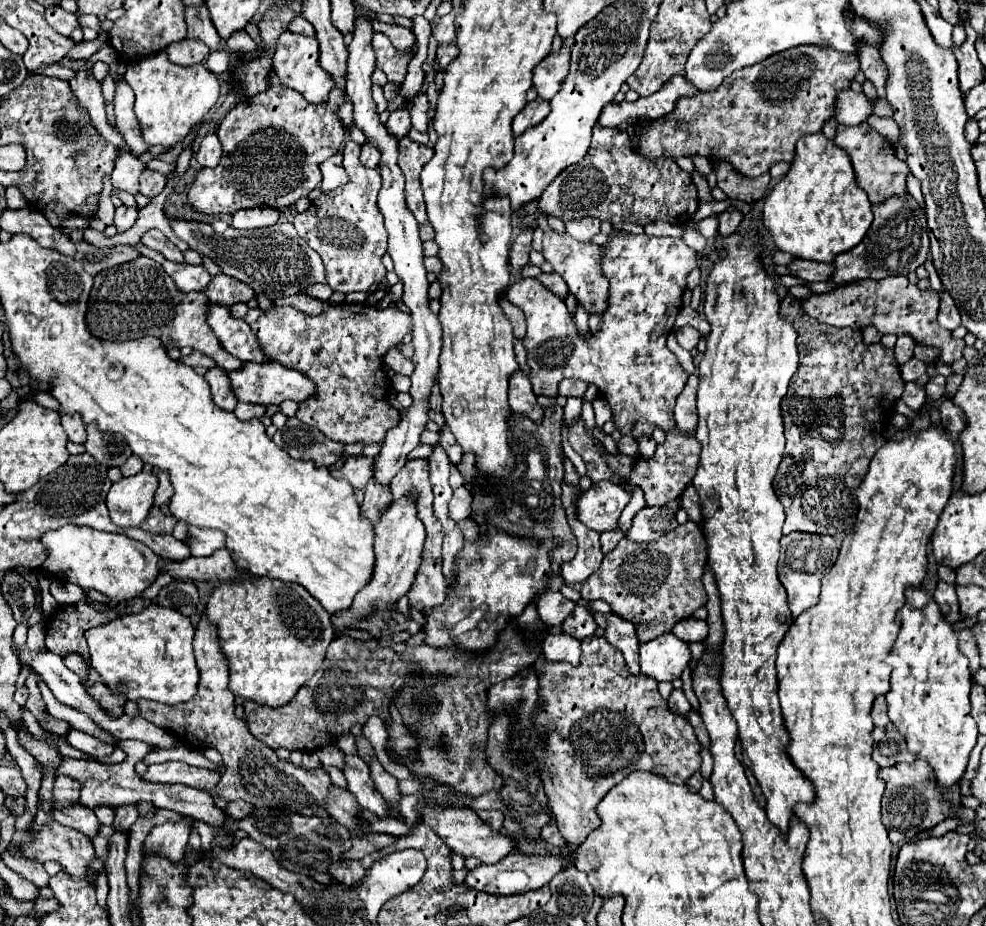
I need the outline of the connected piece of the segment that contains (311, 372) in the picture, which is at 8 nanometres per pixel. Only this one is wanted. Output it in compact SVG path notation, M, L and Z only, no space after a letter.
M342 304L342 306L330 306L326 312L322 312L316 318L306 316L304 312L282 306L266 310L254 324L252 330L256 334L256 340L260 344L260 350L268 360L280 362L282 366L288 366L292 370L300 370L302 374L308 374L312 382L316 382L316 398L308 398L310 404L298 404L296 418L308 420L312 426L316 426L324 436L342 442L342 444L378 444L380 438L384 438L386 430L396 426L400 412L390 406L388 390L390 380L384 372L382 358L384 354L394 348L406 334L412 332L412 318L410 314L398 310L396 306L378 308L370 304Z

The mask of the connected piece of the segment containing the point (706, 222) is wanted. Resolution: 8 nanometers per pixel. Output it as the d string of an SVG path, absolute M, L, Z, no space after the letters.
M708 216L708 218L704 218L702 222L698 222L698 224L694 226L694 230L700 232L700 234L704 234L706 238L714 238L714 236L718 234L718 220L716 220L714 216Z

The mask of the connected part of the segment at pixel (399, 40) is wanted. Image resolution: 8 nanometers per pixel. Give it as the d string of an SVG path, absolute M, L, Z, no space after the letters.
M374 20L374 30L378 32L384 32L398 52L402 54L408 54L408 52L414 52L414 46L416 46L416 38L412 34L410 28L398 26L395 24L386 24L386 22L380 22L380 20Z

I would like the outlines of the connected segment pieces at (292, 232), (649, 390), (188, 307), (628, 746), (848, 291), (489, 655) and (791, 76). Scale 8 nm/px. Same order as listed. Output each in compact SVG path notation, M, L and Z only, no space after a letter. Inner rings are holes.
M170 218L170 226L192 250L218 264L226 276L252 286L256 294L266 294L268 298L296 296L312 284L326 284L326 270L320 254L316 254L316 250L312 250L296 234L296 228L290 222L278 222L258 230L228 228L222 234L214 232L214 228L206 222L186 218Z
M628 234L626 238L610 238L606 244L606 254L602 258L602 270L610 280L610 298L608 310L602 316L600 330L590 340L582 340L576 326L572 326L572 314L566 310L564 300L552 294L540 280L536 278L520 278L510 290L506 298L518 306L526 314L528 332L524 348L528 354L536 354L536 362L528 362L530 366L530 382L534 394L540 396L558 396L558 384L564 378L578 378L584 382L594 382L600 388L600 394L608 400L612 408L612 422L616 430L628 436L652 436L654 428L662 428L670 432L676 424L672 418L672 410L678 394L684 390L688 374L678 364L676 354L672 354L666 346L666 336L674 328L674 320L682 308L682 292L686 288L686 276L696 268L696 252L688 248L682 238L656 238L648 234Z
M136 258L132 262L108 268L100 274L94 276L94 288L88 298L88 328L94 336L102 340L130 340L130 338L142 338L142 336L156 336L162 340L166 348L184 348L190 346L192 350L200 350L206 356L214 358L216 364L224 370L236 370L242 368L242 362L230 356L214 336L212 328L206 322L206 306L208 306L208 296L204 292L180 292L176 290L176 284L168 274L164 272L162 264L150 260L150 258Z
M590 636L582 640L582 660L578 666L546 662L546 658L540 658L536 668L540 670L540 694L544 698L544 710L534 714L534 724L546 734L548 740L546 752L538 752L536 760L544 764L546 776L552 774L552 778L544 780L544 792L552 806L550 810L556 816L558 830L566 842L580 844L592 830L600 826L596 804L628 774L636 770L652 770L656 774L664 774L670 782L686 784L688 778L700 768L700 744L688 718L668 710L668 704L658 694L656 682L652 678L632 676L622 652L614 648L604 636Z
M890 276L884 280L854 280L850 284L842 284L826 294L810 294L802 298L802 308L808 316L822 324L830 326L848 326L856 330L864 330L866 326L878 328L880 334L908 334L916 344L932 346L940 350L940 360L944 364L952 364L962 358L966 348L964 340L952 338L952 332L938 326L938 292L934 288L920 290L918 284L910 284L906 276Z
M506 624L502 634L498 636L496 644L484 652L466 652L458 646L448 646L448 648L434 648L434 646L416 646L408 648L406 652L398 654L392 648L380 648L380 650L370 650L366 646L356 646L354 638L350 636L340 636L332 640L326 652L326 660L322 668L314 674L312 680L308 680L288 702L288 706L282 708L266 708L256 702L246 700L244 702L244 718L246 726L264 744L268 744L272 750L286 748L290 752L300 750L300 752L314 752L320 746L324 746L330 740L336 740L340 734L350 732L354 724L366 724L370 716L380 716L384 722L390 722L390 706L398 706L400 714L404 716L404 726L408 728L410 734L418 740L418 750L416 758L400 758L404 762L414 778L432 778L440 784L448 784L456 788L468 770L478 770L478 790L470 790L468 796L476 798L480 794L486 794L488 790L496 790L498 780L496 774L490 774L488 762L484 758L486 750L486 740L488 740L488 726L490 726L490 716L486 712L486 690L504 680L514 676L518 670L524 666L532 664L536 660L536 650L528 650L524 636L520 636L520 630L516 630L512 624ZM402 678L404 686L400 690L394 690L394 682Z
M796 46L784 50L784 54L774 54L756 66L732 72L724 82L710 92L698 90L692 96L678 98L672 112L662 118L650 120L648 124L634 126L636 154L644 158L680 158L680 156L702 156L710 162L728 162L738 174L746 178L756 178L770 170L776 162L792 162L796 156L796 142L804 134L822 132L822 126L834 118L836 98L840 92L850 90L854 76L858 72L858 58L854 54L844 54L832 50L830 46Z

